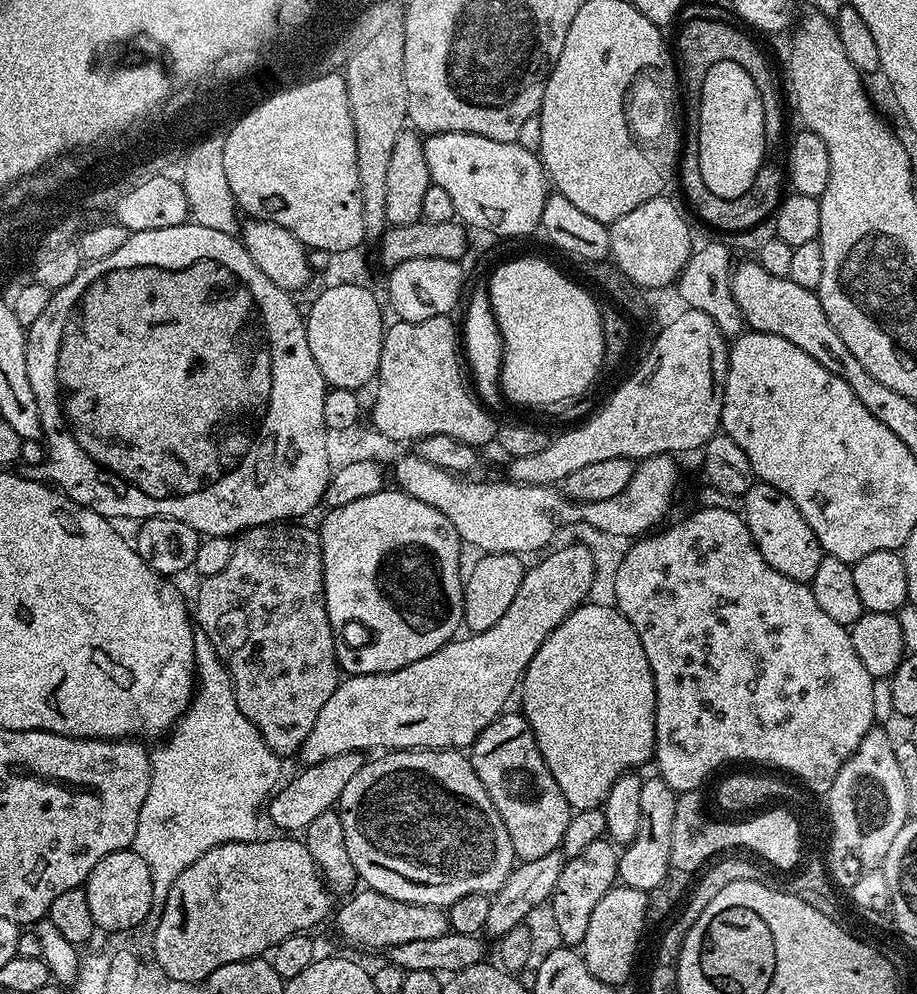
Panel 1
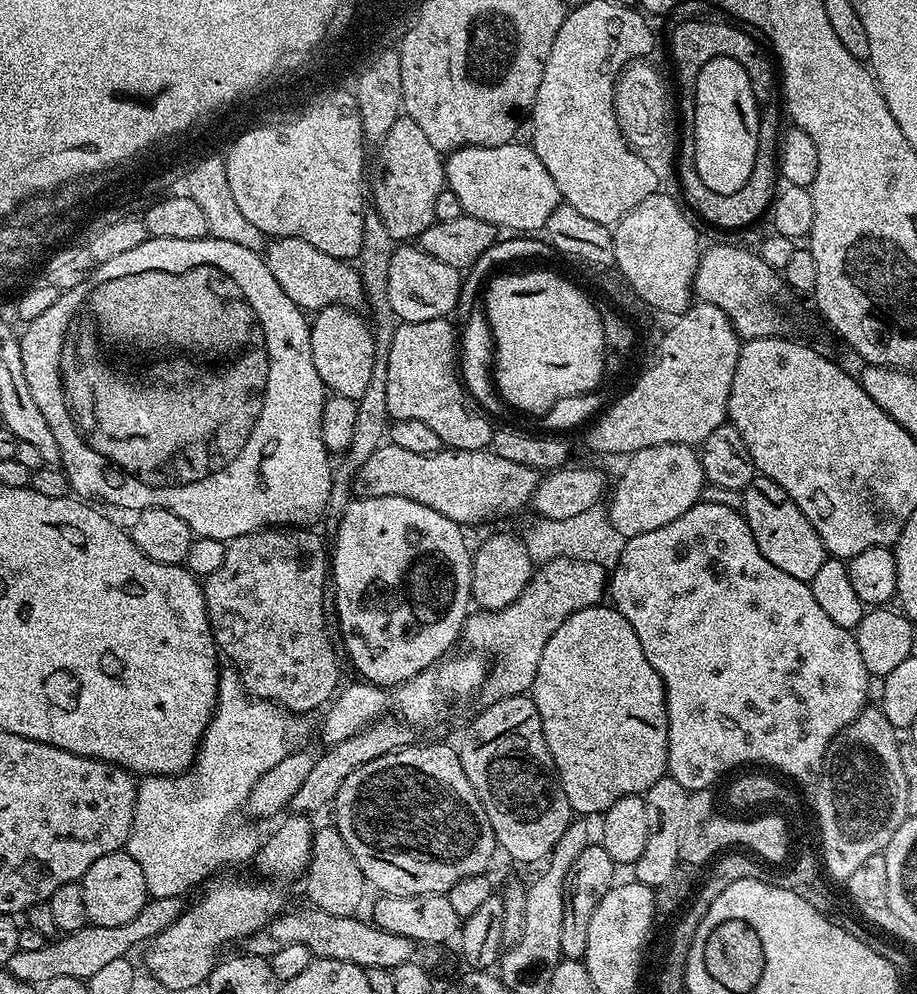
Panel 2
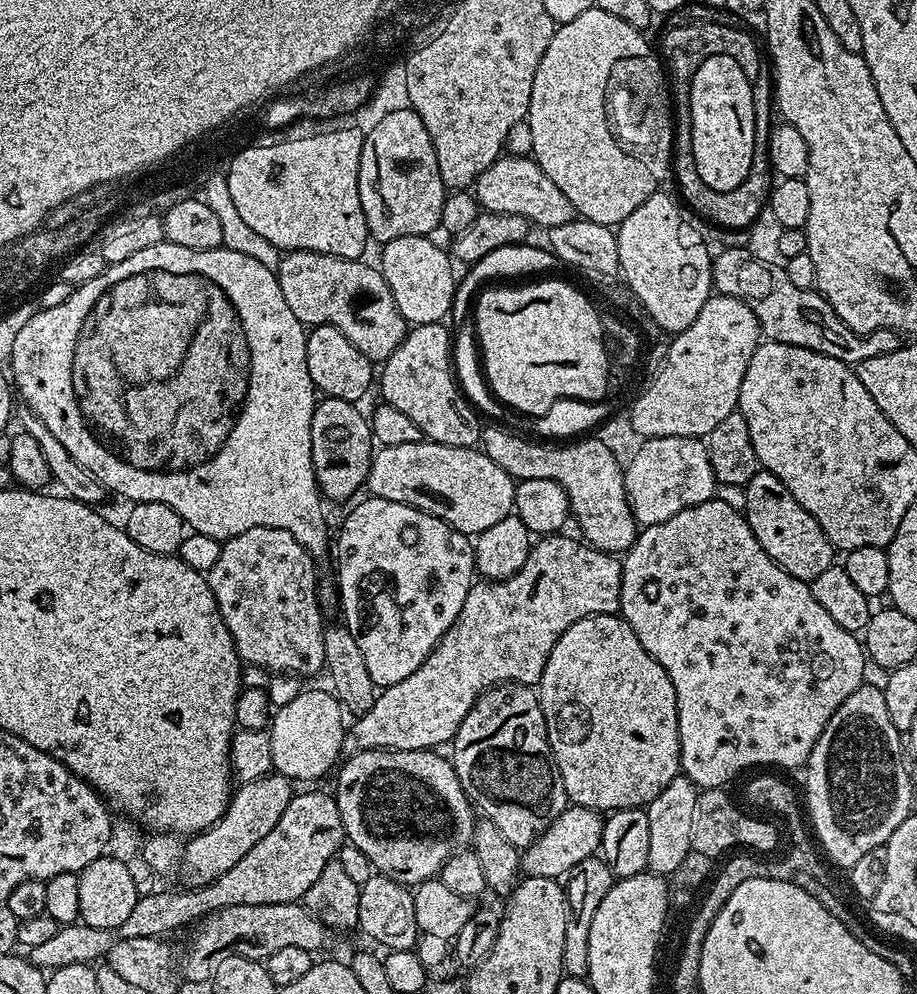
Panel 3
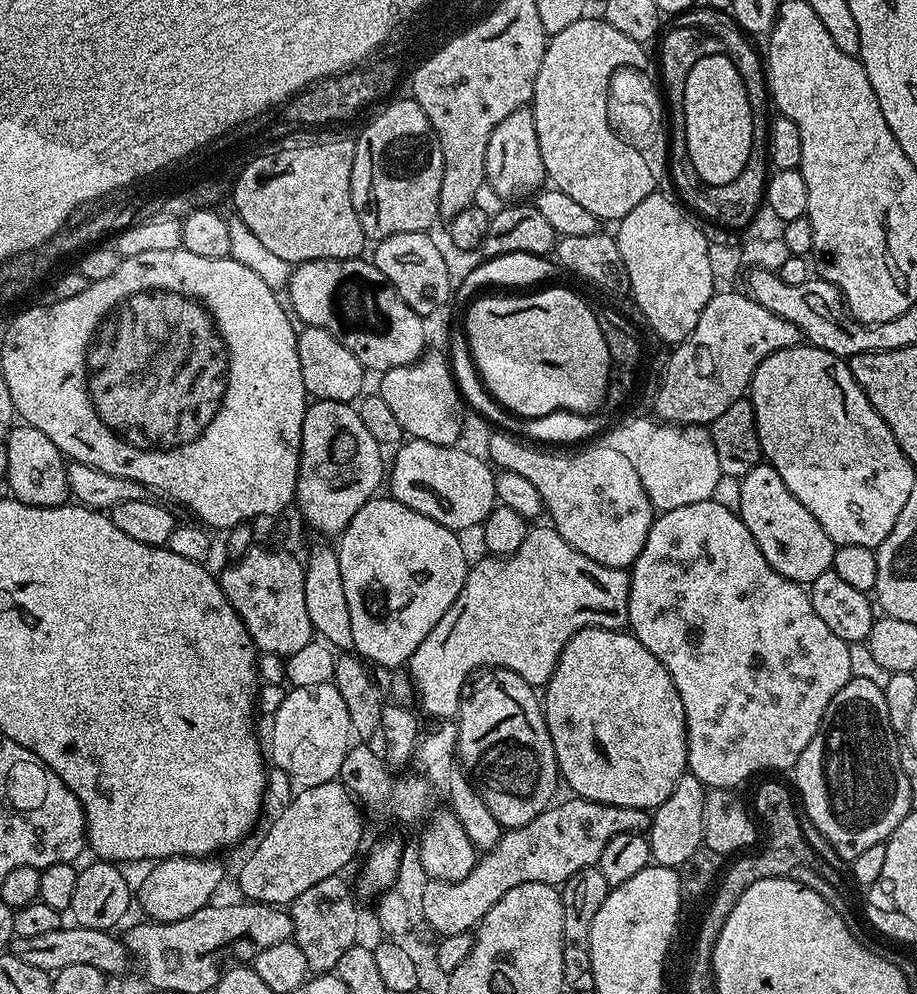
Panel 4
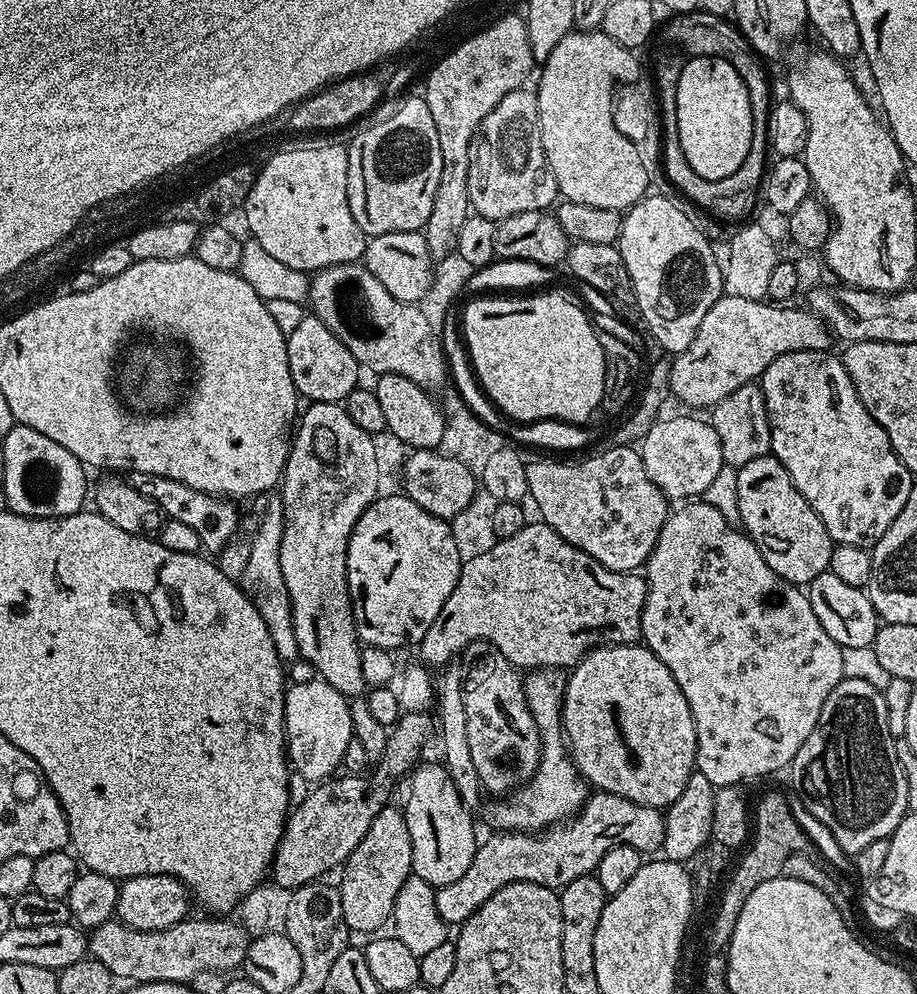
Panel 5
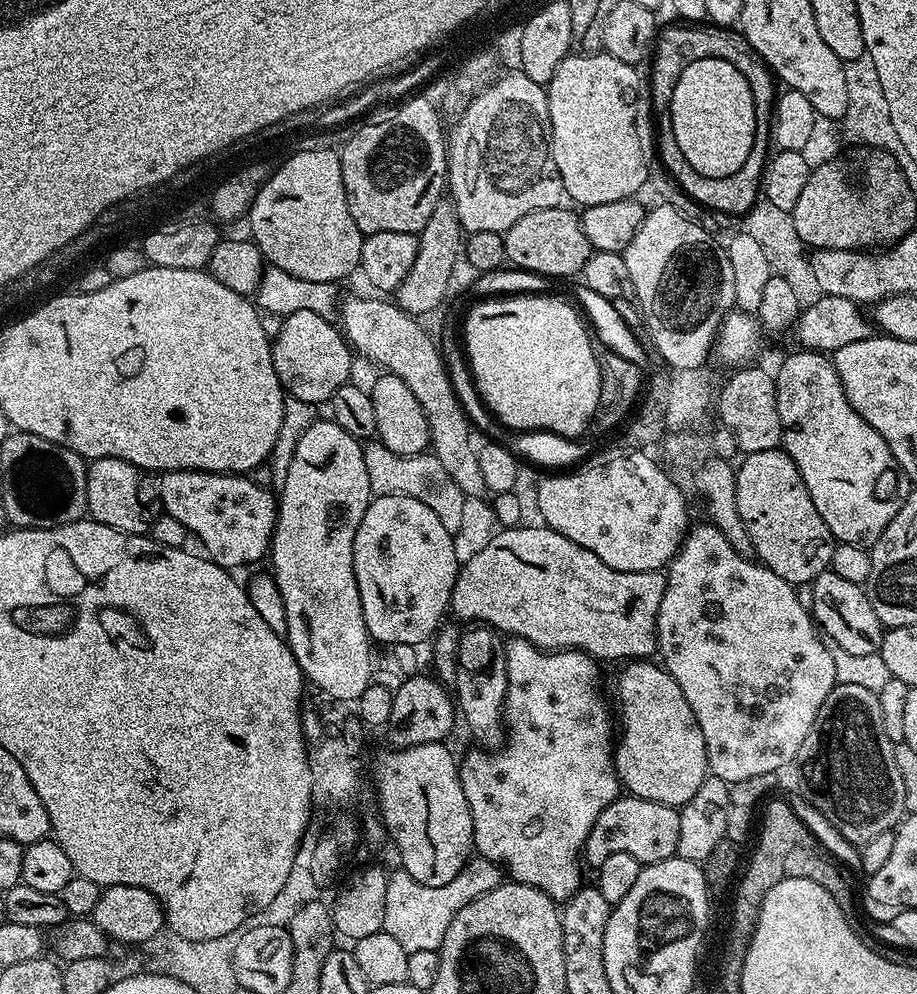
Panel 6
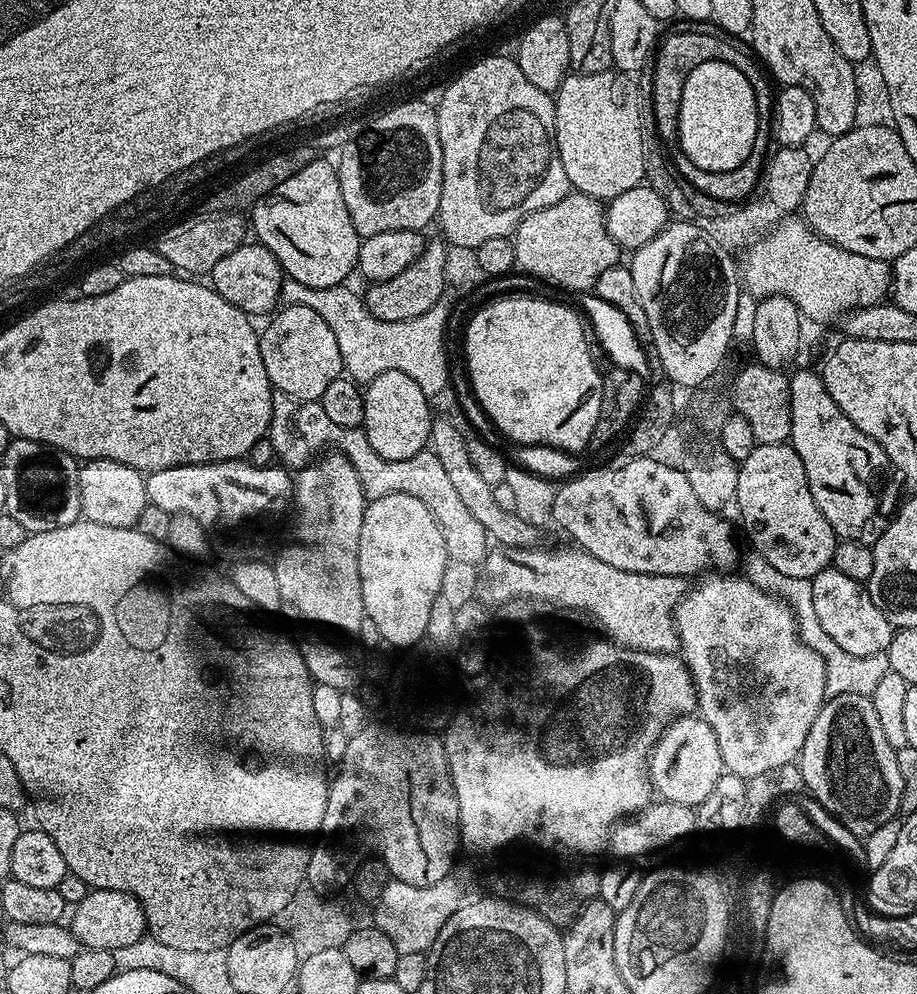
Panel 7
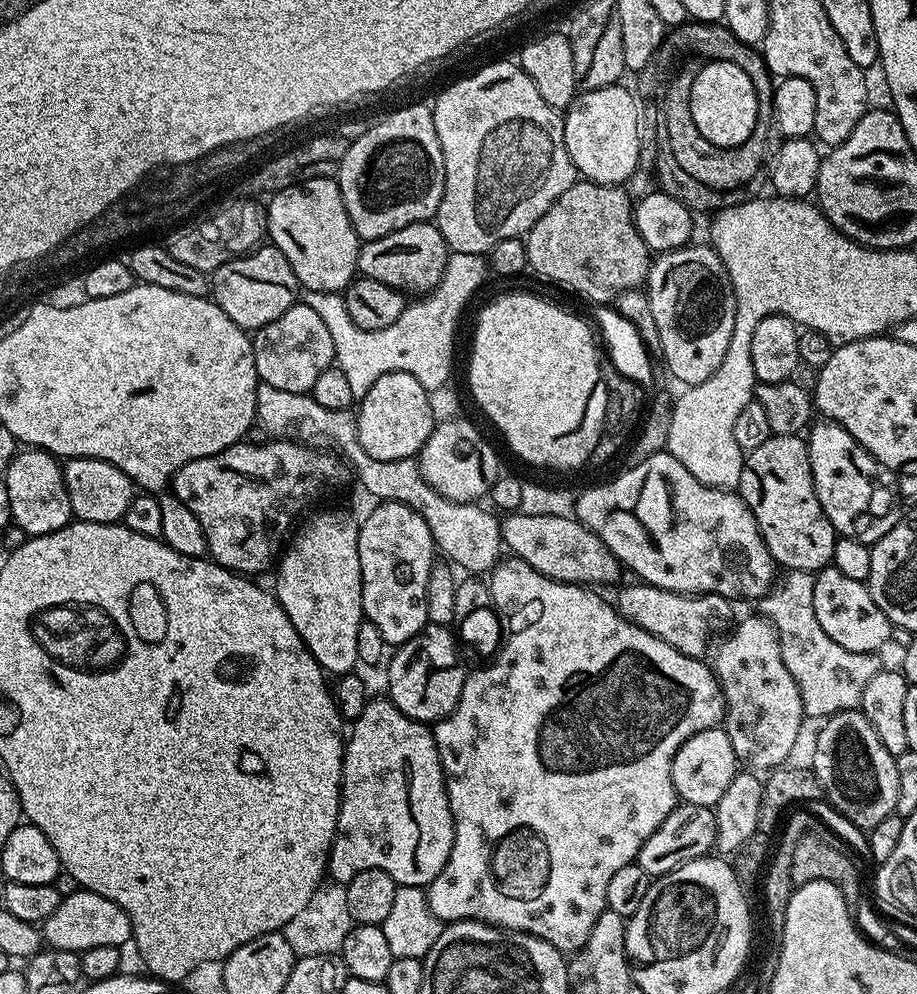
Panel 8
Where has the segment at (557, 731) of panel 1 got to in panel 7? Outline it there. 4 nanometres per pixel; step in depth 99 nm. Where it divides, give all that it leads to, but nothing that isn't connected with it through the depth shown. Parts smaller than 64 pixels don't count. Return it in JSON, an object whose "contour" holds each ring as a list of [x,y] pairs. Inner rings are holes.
{"contour":[[[696,714],[674,721],[662,734],[648,760],[648,776],[655,795],[661,801],[678,802],[691,808],[706,802],[710,790],[718,786],[718,778],[725,774],[718,738],[714,738],[714,730]]]}

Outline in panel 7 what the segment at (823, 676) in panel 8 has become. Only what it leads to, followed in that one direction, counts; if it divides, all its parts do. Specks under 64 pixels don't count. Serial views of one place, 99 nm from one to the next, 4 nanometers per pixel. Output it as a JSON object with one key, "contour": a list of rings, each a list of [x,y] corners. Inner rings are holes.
{"contour":[[[750,548],[745,551],[742,558],[742,572],[746,580],[763,592],[769,592],[773,596],[783,600],[792,613],[795,614],[799,636],[804,644],[818,654],[827,667],[827,697],[841,696],[841,694],[862,694],[871,696],[874,689],[882,682],[882,678],[891,671],[887,653],[880,652],[878,655],[858,656],[849,654],[839,646],[838,642],[822,627],[822,622],[815,613],[813,582],[812,579],[792,578],[788,574],[781,574],[762,554],[756,549]]]}

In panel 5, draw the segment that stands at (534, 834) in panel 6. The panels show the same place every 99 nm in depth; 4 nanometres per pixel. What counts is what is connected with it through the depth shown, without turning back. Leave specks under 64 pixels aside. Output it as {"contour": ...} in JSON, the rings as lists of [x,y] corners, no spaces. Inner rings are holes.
{"contour":[[[537,668],[529,671],[523,677],[523,682],[530,714],[540,731],[540,765],[527,784],[517,788],[507,798],[496,798],[491,801],[493,804],[488,808],[488,820],[493,824],[491,826],[493,829],[501,832],[535,832],[539,834],[554,824],[571,821],[572,817],[584,807],[584,801],[590,795],[590,788],[577,770],[576,763],[572,761],[560,723],[560,711],[564,705],[565,673],[555,668]]]}

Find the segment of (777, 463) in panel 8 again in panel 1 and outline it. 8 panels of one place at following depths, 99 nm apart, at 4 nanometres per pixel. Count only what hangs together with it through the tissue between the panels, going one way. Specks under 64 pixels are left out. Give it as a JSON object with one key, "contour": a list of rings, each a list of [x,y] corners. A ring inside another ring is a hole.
{"contour":[[[753,483],[743,498],[744,521],[765,562],[778,570],[778,574],[786,574],[786,578],[797,580],[800,584],[811,582],[818,570],[822,549],[814,530],[810,530],[806,518],[802,518],[802,510],[798,510],[798,506],[794,506],[782,490],[769,484]]]}

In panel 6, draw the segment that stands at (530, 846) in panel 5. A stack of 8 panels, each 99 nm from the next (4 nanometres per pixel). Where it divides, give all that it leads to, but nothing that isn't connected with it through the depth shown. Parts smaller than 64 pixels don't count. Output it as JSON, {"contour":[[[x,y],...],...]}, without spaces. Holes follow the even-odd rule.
{"contour":[[[631,794],[621,795],[594,822],[588,840],[584,843],[583,859],[599,866],[610,854],[630,854],[641,866],[669,860],[676,855],[680,813],[668,804],[643,800]]]}

